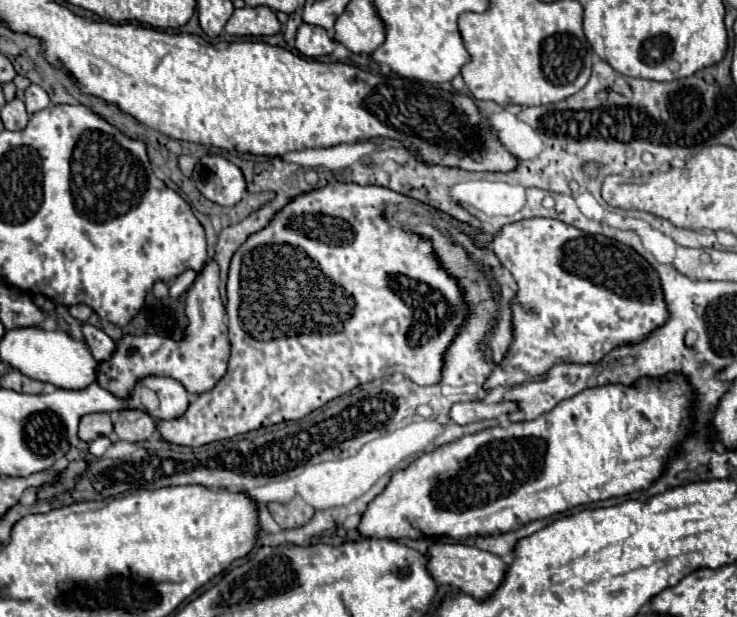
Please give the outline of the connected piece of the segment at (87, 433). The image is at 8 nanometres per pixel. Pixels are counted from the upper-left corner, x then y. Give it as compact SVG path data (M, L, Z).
M88 414L80 420L78 436L84 442L92 442L98 436L110 436L112 434L112 420L108 414Z

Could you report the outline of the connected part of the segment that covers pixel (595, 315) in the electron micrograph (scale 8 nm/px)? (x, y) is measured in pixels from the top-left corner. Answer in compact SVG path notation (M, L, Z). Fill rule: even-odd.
M532 218L504 226L496 236L486 236L488 246L498 256L500 264L510 270L518 284L514 298L514 342L512 350L486 378L486 390L504 386L514 388L524 382L544 380L548 370L560 362L600 362L612 346L624 342L644 342L648 334L656 332L668 322L668 306L660 290L658 272L630 246L606 236L582 232L570 224L554 218Z

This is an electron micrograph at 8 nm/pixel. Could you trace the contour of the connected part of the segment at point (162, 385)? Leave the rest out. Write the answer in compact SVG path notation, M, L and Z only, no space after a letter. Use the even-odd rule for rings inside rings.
M148 376L144 380L138 382L134 394L128 398L132 408L144 410L148 414L152 414L152 418L156 420L176 420L184 416L184 410L188 410L190 406L190 396L184 390L184 386L180 382L176 382L174 378L158 378L158 376ZM144 390L150 390L158 396L160 400L160 408L158 410L148 410L142 402L142 394Z

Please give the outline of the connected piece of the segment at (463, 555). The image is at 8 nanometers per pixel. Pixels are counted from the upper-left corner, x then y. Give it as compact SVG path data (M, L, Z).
M436 542L428 548L426 556L428 556L428 572L432 574L432 578L438 584L454 586L454 588L474 596L476 600L488 598L500 586L500 582L504 580L506 568L508 568L500 556L484 552L476 546L462 544L462 542Z

